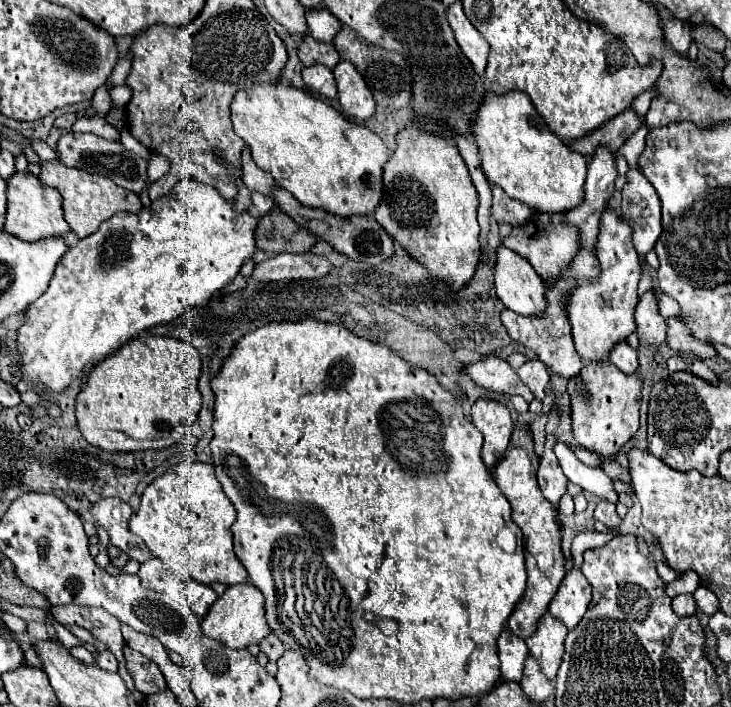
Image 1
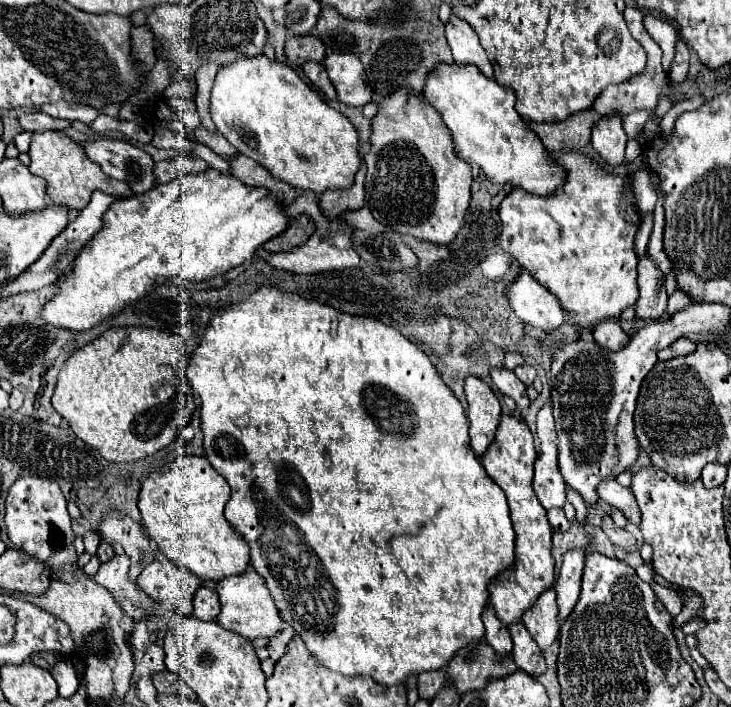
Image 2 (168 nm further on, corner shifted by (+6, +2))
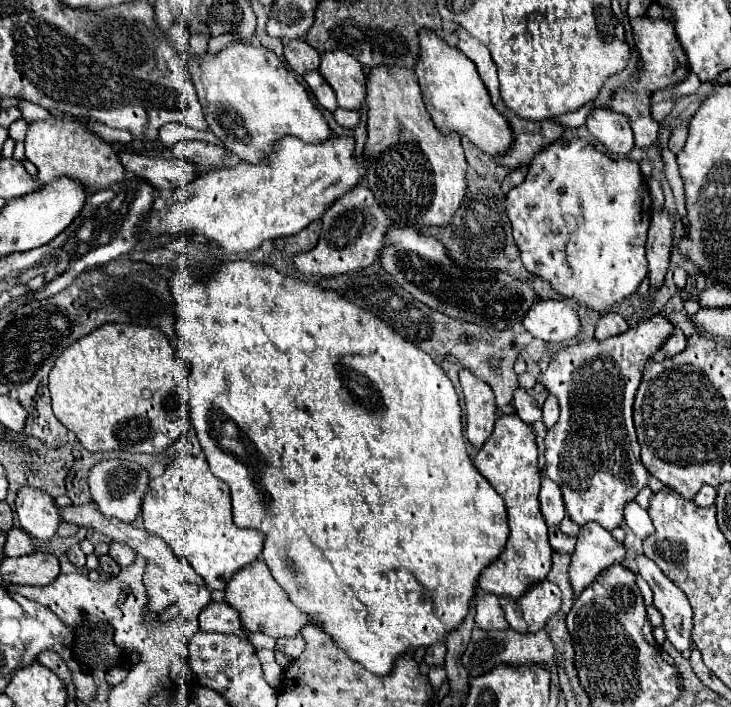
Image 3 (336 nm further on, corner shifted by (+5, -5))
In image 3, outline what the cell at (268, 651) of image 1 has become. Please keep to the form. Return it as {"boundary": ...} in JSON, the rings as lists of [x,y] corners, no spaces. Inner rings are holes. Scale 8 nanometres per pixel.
{"boundary":[[[293,636],[293,638],[279,638],[275,650],[283,652],[285,656],[289,656],[291,660],[295,660],[305,648],[305,642],[301,640],[301,636]]]}

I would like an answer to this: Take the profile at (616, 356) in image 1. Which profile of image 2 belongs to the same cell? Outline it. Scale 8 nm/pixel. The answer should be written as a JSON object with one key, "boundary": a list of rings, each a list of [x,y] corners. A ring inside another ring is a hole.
{"boundary":[[[600,321],[600,325],[594,327],[592,331],[594,339],[598,345],[606,349],[622,349],[628,343],[628,333],[616,323],[616,321]]]}

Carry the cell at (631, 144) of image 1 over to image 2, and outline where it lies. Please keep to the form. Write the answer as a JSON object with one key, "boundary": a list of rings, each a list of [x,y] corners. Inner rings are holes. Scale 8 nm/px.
{"boundary":[[[640,111],[640,113],[630,113],[624,121],[624,129],[626,129],[626,135],[630,139],[636,139],[636,135],[642,131],[642,125],[648,121],[648,117],[652,117],[654,111]]]}

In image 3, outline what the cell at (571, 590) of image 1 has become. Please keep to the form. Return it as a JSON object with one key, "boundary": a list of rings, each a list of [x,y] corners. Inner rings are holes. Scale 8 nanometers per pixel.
{"boundary":[[[585,524],[579,530],[575,552],[571,554],[569,564],[569,584],[573,596],[577,598],[585,586],[589,586],[601,570],[607,566],[621,562],[625,556],[625,548],[617,542],[605,528],[599,524]]]}

